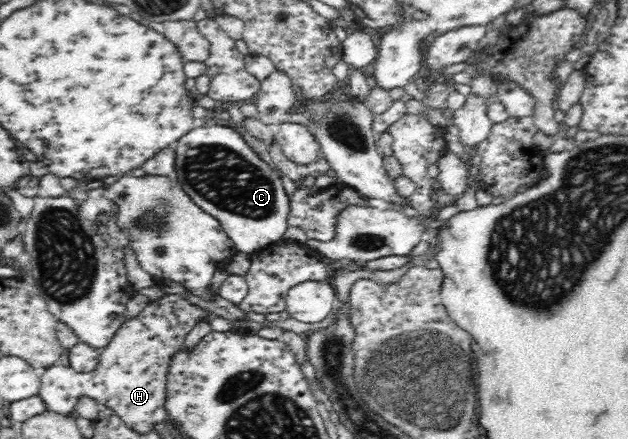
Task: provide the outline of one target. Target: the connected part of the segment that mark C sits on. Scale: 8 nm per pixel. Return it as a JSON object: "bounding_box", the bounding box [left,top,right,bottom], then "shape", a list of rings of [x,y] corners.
{"bounding_box":[173,125,291,254],"shape":[[[200,125],[181,136],[173,145],[178,183],[204,212],[220,222],[238,251],[251,254],[282,240],[289,225],[291,198],[281,183],[280,171],[272,169],[238,131],[224,125]]]}

